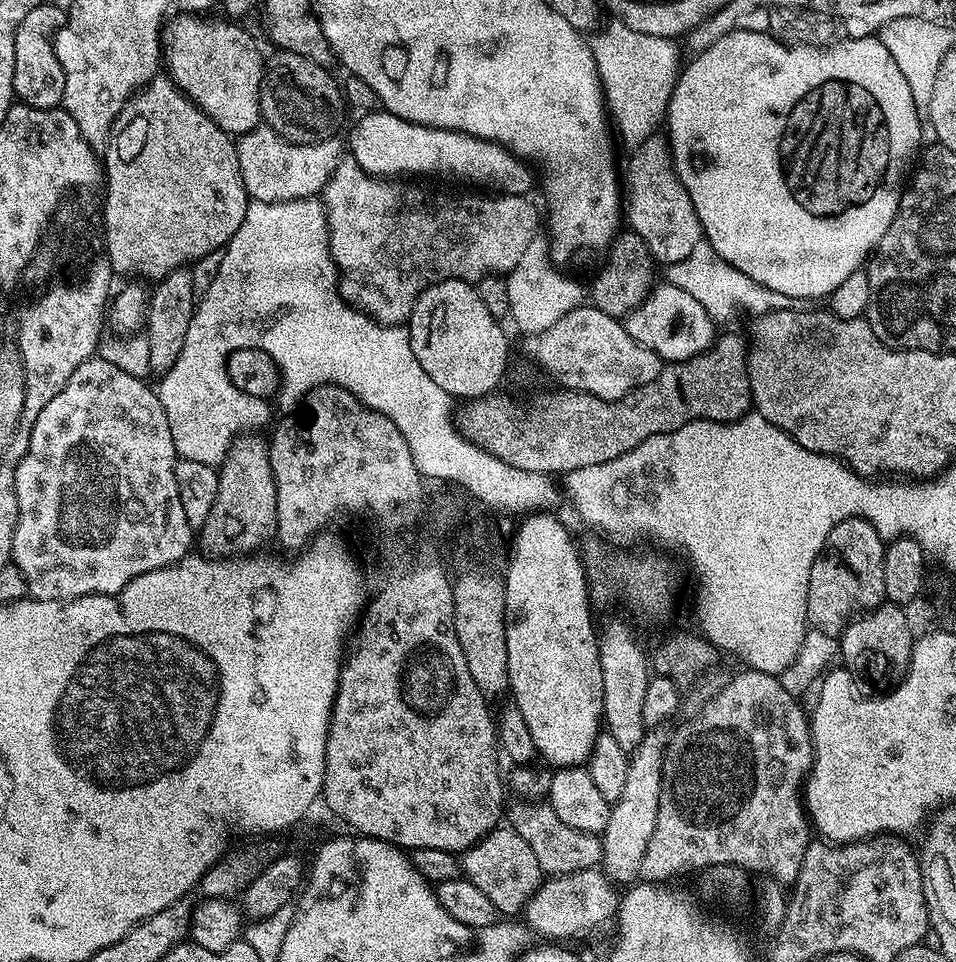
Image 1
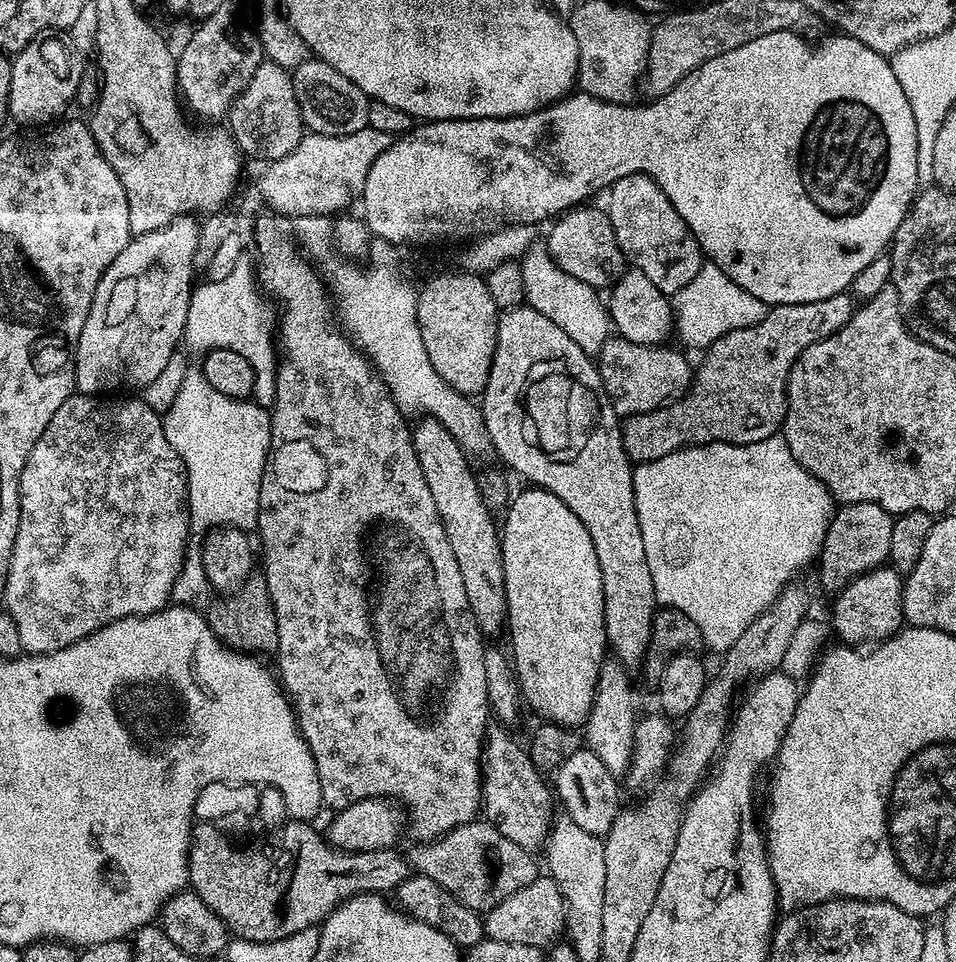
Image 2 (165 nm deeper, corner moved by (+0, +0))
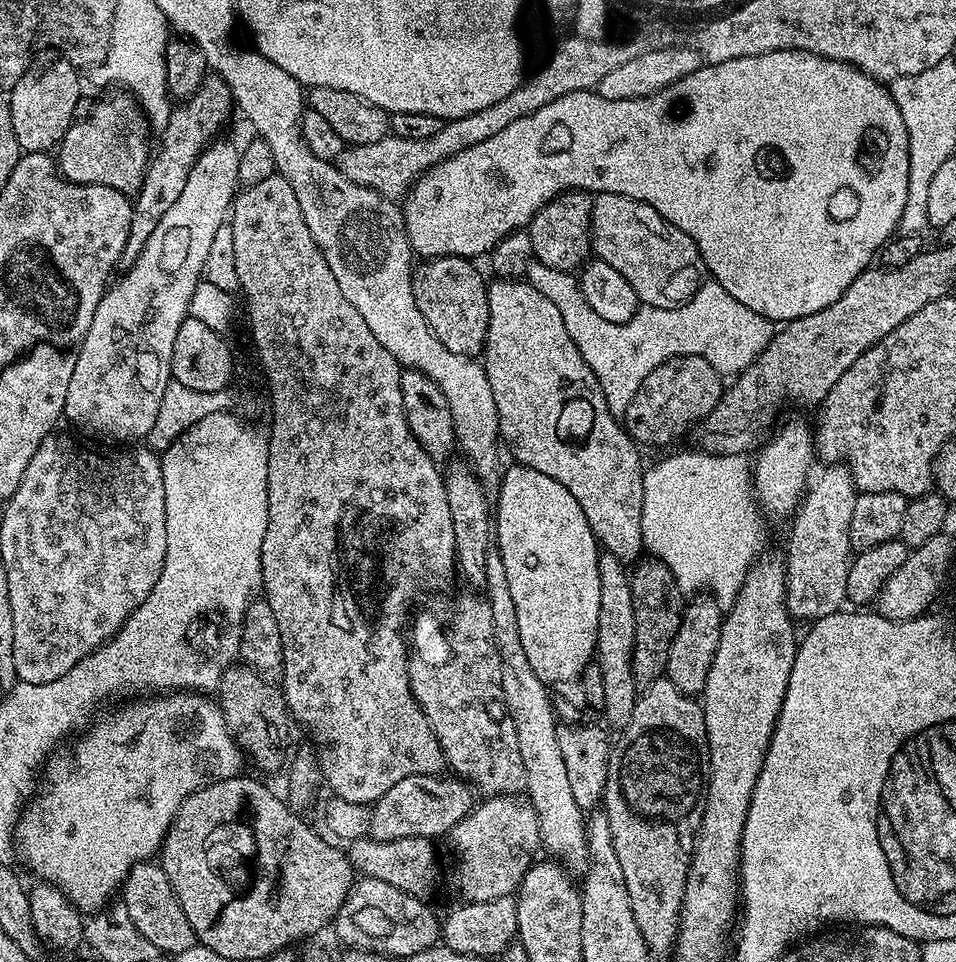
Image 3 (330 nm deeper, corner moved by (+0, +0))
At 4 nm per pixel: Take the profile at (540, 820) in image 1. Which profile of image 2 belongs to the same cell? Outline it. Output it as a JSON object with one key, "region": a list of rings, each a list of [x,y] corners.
{"region":[[[496,726],[484,737],[484,754],[480,762],[480,795],[482,797],[482,812],[487,823],[495,826],[499,832],[510,842],[518,842],[518,846],[529,850],[543,849],[548,839],[548,833],[552,831],[554,811],[554,792],[543,780],[541,769],[534,766],[534,762],[528,756],[528,749],[523,743],[512,737],[513,733],[503,726]]]}

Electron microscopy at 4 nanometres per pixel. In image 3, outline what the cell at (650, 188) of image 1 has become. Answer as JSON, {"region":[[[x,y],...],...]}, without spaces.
{"region":[[[601,192],[593,199],[592,252],[602,262],[610,262],[634,286],[641,305],[649,308],[676,308],[685,304],[706,279],[702,254],[694,246],[694,238],[666,222],[654,206],[622,194]]]}

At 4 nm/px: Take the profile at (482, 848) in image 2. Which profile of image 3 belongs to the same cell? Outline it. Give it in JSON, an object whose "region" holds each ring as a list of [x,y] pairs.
{"region":[[[427,836],[418,838],[398,838],[382,842],[371,838],[361,838],[347,845],[346,855],[352,864],[353,873],[361,877],[378,878],[378,882],[390,882],[411,896],[428,898],[436,888],[436,875],[440,868],[436,865],[436,848]]]}

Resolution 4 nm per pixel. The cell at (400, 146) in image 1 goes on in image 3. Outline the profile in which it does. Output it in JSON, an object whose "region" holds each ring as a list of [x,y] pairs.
{"region":[[[791,48],[754,54],[750,58],[734,58],[717,64],[705,63],[698,70],[686,74],[686,78],[678,78],[678,82],[649,96],[611,100],[602,98],[596,90],[566,94],[550,102],[550,106],[542,106],[542,110],[534,110],[534,114],[526,114],[518,118],[518,122],[510,122],[506,130],[498,130],[498,134],[486,138],[486,142],[478,142],[478,146],[470,146],[438,162],[429,172],[418,177],[416,183],[408,189],[402,200],[402,211],[404,229],[417,257],[477,258],[483,252],[484,255],[491,253],[492,247],[502,238],[506,238],[506,234],[527,229],[532,216],[538,214],[542,206],[551,204],[553,198],[563,192],[575,190],[593,194],[622,194],[626,198],[634,198],[638,202],[654,206],[654,210],[658,210],[658,214],[662,214],[666,222],[690,234],[690,238],[694,238],[694,246],[698,246],[698,254],[702,254],[707,275],[717,280],[722,290],[726,290],[726,294],[738,298],[742,306],[750,306],[754,314],[762,314],[767,320],[787,322],[806,314],[814,314],[838,302],[850,282],[854,282],[854,278],[858,278],[858,274],[862,274],[877,259],[880,249],[897,235],[902,209],[906,207],[909,182],[908,131],[891,91],[881,81],[866,75],[853,64],[843,64],[813,52]]]}

